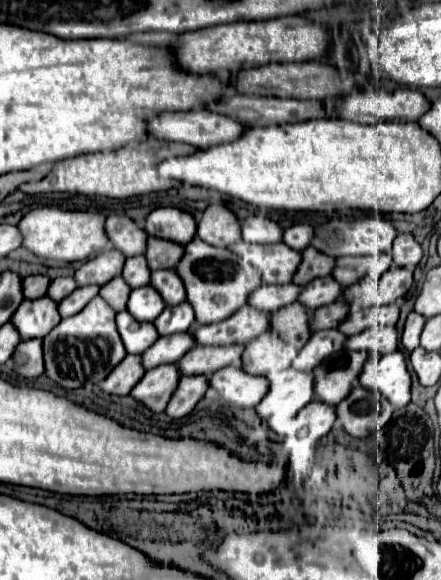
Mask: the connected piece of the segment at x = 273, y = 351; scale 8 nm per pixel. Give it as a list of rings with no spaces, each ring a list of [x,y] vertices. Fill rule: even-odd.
[[[269,331],[255,337],[245,345],[245,351],[241,355],[243,371],[249,375],[267,375],[273,369],[285,369],[291,365],[295,349],[287,347],[287,343],[281,343],[277,335],[271,335]]]

